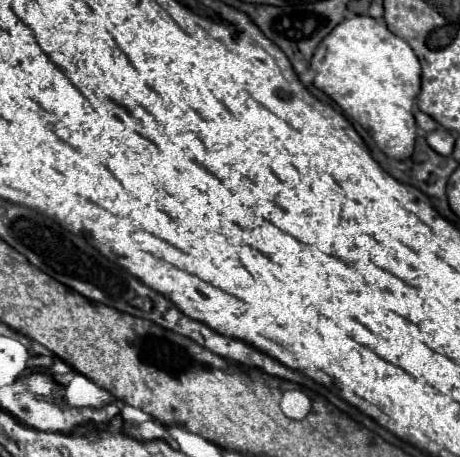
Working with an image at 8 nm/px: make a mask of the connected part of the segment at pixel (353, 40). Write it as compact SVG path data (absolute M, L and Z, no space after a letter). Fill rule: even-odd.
M371 16L343 20L317 46L309 68L315 72L313 84L359 122L387 156L395 160L411 156L415 144L413 102L421 88L421 66L411 46L389 32L383 20Z

